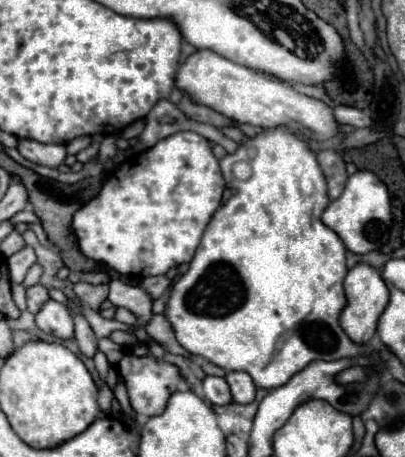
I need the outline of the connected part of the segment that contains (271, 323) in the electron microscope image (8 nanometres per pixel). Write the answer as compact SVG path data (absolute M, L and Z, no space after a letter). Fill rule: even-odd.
M279 125L273 129L265 129L261 133L257 133L251 139L245 139L239 149L227 157L221 159L221 171L223 177L227 181L227 187L231 189L231 197L227 199L227 203L223 203L211 217L201 245L197 249L197 255L193 257L193 261L189 263L189 271L171 285L171 295L167 299L167 307L165 307L165 317L173 327L175 339L181 347L185 347L189 353L193 355L201 355L207 361L227 369L227 371L245 371L251 375L253 383L257 387L263 389L275 389L285 385L295 373L299 373L303 367L307 367L307 363L315 361L315 359L323 359L323 361L335 361L335 359L343 359L343 357L359 357L359 355L367 355L367 351L353 343L347 333L341 329L339 325L339 313L345 307L345 295L343 295L343 279L347 275L347 265L345 265L345 245L343 241L337 237L335 231L331 231L329 227L323 225L321 221L321 213L325 211L325 207L329 205L329 195L327 195L327 181L325 175L321 173L321 167L317 163L317 155L311 151L309 143L299 139L293 129L289 129L287 125ZM237 161L247 161L251 165L251 177L245 181L239 181L233 177L231 167Z

